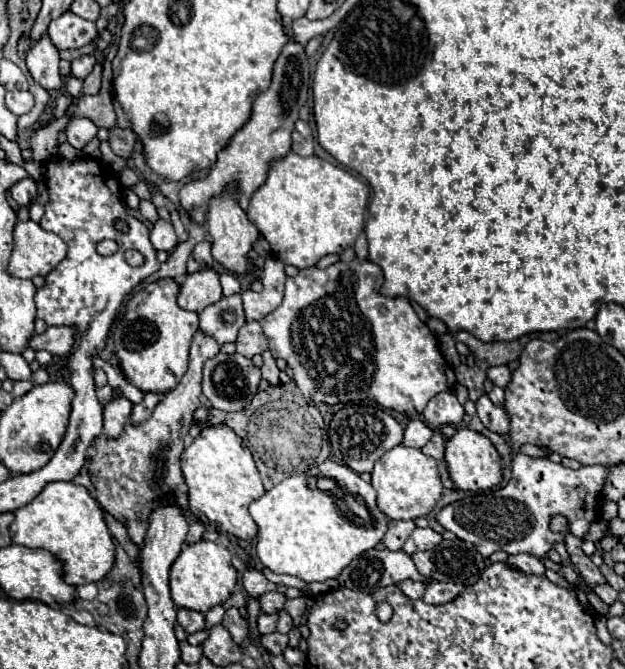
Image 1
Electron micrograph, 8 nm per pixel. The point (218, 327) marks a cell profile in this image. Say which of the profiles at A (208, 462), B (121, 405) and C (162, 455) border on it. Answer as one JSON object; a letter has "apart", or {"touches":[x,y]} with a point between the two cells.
{"A":"apart","B":"apart","C":{"touches":[210,335]}}

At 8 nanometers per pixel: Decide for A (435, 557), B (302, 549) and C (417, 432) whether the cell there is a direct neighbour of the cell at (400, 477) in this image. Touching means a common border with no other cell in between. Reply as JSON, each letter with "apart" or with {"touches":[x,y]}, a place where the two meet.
{"A":"apart","B":{"touches":[376,502]},"C":{"touches":[410,446]}}

